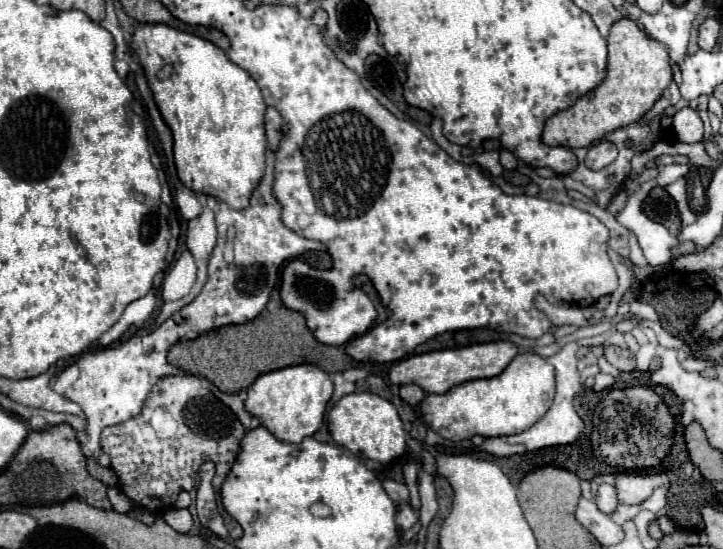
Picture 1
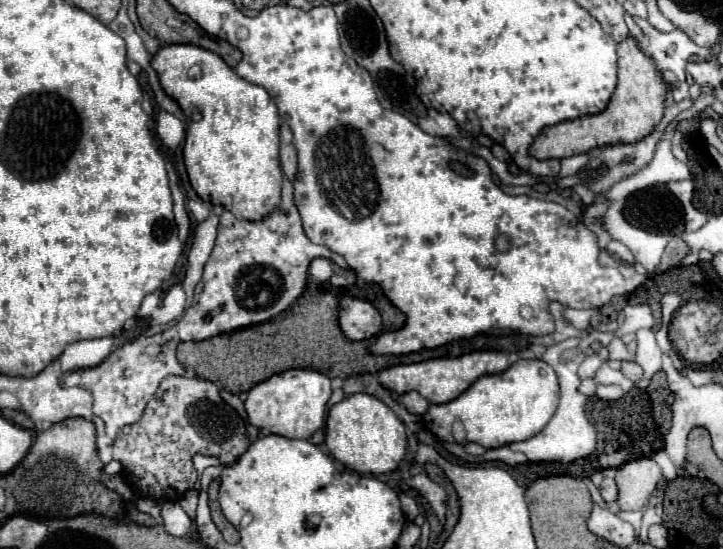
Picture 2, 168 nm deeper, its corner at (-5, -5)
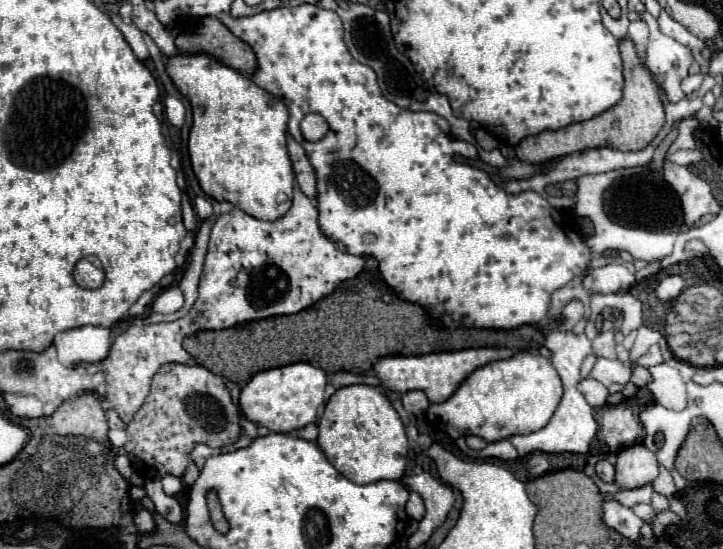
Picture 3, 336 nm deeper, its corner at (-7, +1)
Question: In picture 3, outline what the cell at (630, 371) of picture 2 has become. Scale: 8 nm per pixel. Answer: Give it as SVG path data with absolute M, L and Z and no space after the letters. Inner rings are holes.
M633 366L633 372L631 372L631 382L637 386L637 388L643 388L651 382L651 372L643 366Z

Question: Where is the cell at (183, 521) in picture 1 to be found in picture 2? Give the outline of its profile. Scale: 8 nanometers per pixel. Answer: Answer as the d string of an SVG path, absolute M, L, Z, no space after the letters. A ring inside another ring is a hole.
M197 490L187 492L187 494L181 498L181 506L183 506L183 510L189 514L189 518L195 520L195 510L197 510Z

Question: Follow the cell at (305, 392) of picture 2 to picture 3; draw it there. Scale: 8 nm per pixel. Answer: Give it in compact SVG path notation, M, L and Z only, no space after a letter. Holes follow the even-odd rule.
M307 362L287 364L255 374L241 390L239 406L247 420L261 424L271 432L295 432L317 420L317 410L323 406L323 390L327 386L327 374Z

